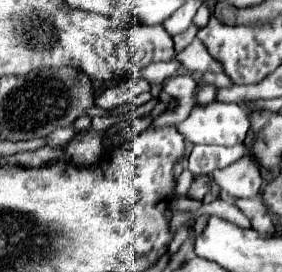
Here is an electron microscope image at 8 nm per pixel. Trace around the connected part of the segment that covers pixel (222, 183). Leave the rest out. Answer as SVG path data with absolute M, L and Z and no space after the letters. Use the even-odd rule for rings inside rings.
M242 157L224 169L212 171L212 179L224 193L240 199L260 195L262 187L262 175L258 163L250 157Z

